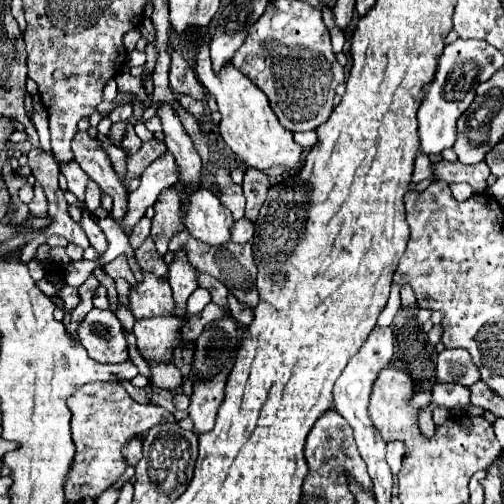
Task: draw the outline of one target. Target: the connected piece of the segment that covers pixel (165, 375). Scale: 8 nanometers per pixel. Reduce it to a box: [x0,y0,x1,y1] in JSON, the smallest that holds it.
[150,363,182,391]

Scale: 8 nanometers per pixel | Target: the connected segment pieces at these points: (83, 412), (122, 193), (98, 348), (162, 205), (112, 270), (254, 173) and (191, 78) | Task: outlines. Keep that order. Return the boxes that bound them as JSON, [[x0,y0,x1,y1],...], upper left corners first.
[[64,383,174,501],[72,133,128,219],[76,309,128,363],[150,187,184,255],[103,255,136,287],[242,167,270,221],[170,51,204,99]]

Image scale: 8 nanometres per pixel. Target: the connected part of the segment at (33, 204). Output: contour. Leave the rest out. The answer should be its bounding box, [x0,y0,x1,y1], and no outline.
[28,183,48,217]

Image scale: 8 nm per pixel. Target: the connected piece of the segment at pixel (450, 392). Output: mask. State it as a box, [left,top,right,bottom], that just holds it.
[428,383,470,411]

